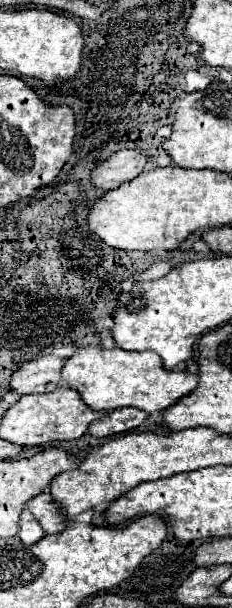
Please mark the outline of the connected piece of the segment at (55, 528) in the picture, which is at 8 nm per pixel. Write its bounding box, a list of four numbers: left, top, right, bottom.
[27,492,69,534]

